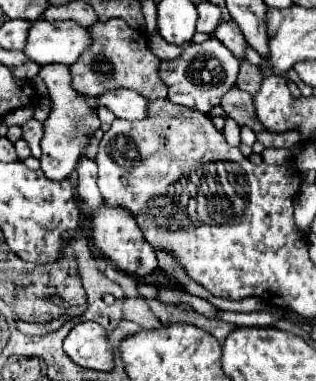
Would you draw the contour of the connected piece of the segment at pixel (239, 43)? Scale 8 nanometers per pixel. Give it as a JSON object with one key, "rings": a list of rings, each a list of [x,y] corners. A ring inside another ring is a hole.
{"rings":[[[228,21],[228,23],[220,23],[214,31],[214,35],[238,57],[238,59],[244,59],[246,55],[246,49],[248,49],[248,43],[240,31],[240,27],[234,23],[234,21]]]}

